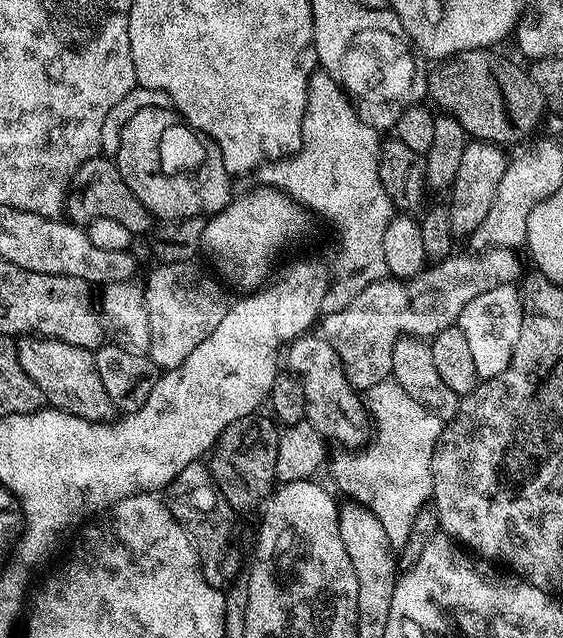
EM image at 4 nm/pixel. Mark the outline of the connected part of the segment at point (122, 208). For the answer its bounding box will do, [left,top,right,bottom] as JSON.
[66,155,154,235]

